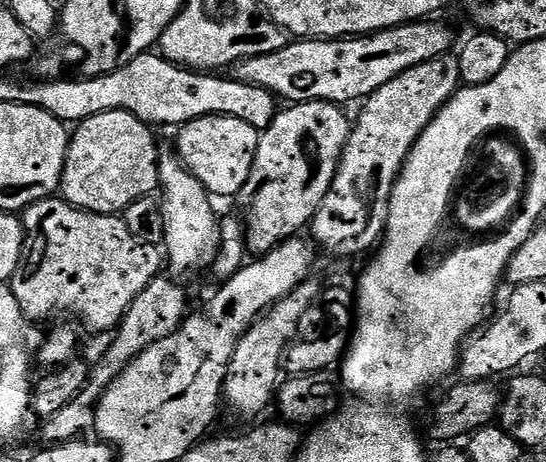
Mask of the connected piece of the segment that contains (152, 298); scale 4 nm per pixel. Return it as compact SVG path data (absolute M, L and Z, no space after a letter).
M160 276L153 279L145 288L145 292L141 292L141 296L137 296L137 300L129 304L129 312L125 312L123 321L114 331L115 339L108 344L103 359L96 366L90 367L87 383L79 395L69 400L69 404L65 404L61 412L57 412L51 418L42 419L44 443L74 442L80 436L86 435L83 433L94 427L95 408L99 404L99 397L107 391L109 384L113 384L113 380L121 376L121 372L130 364L132 358L145 352L145 348L149 348L157 340L172 334L183 323L184 318L188 317L187 294L174 282L174 277L168 277Z

